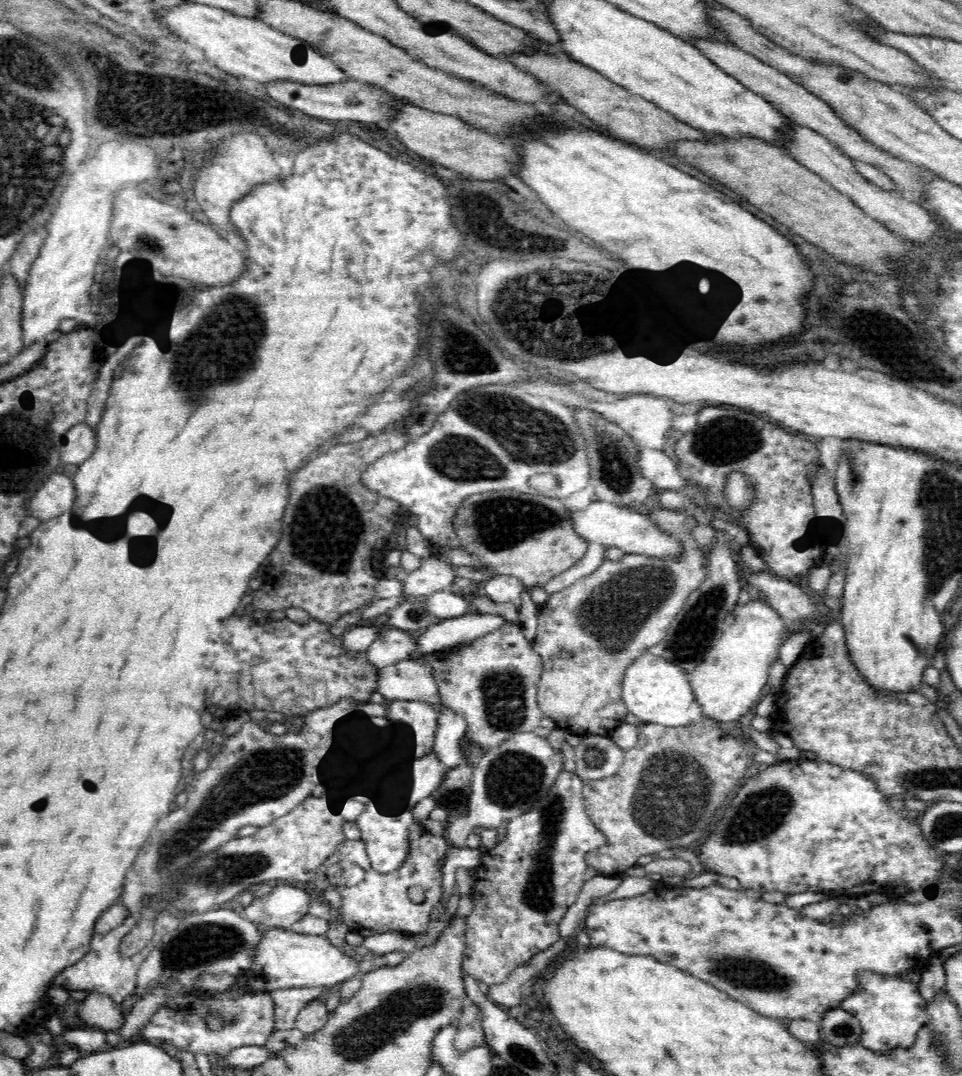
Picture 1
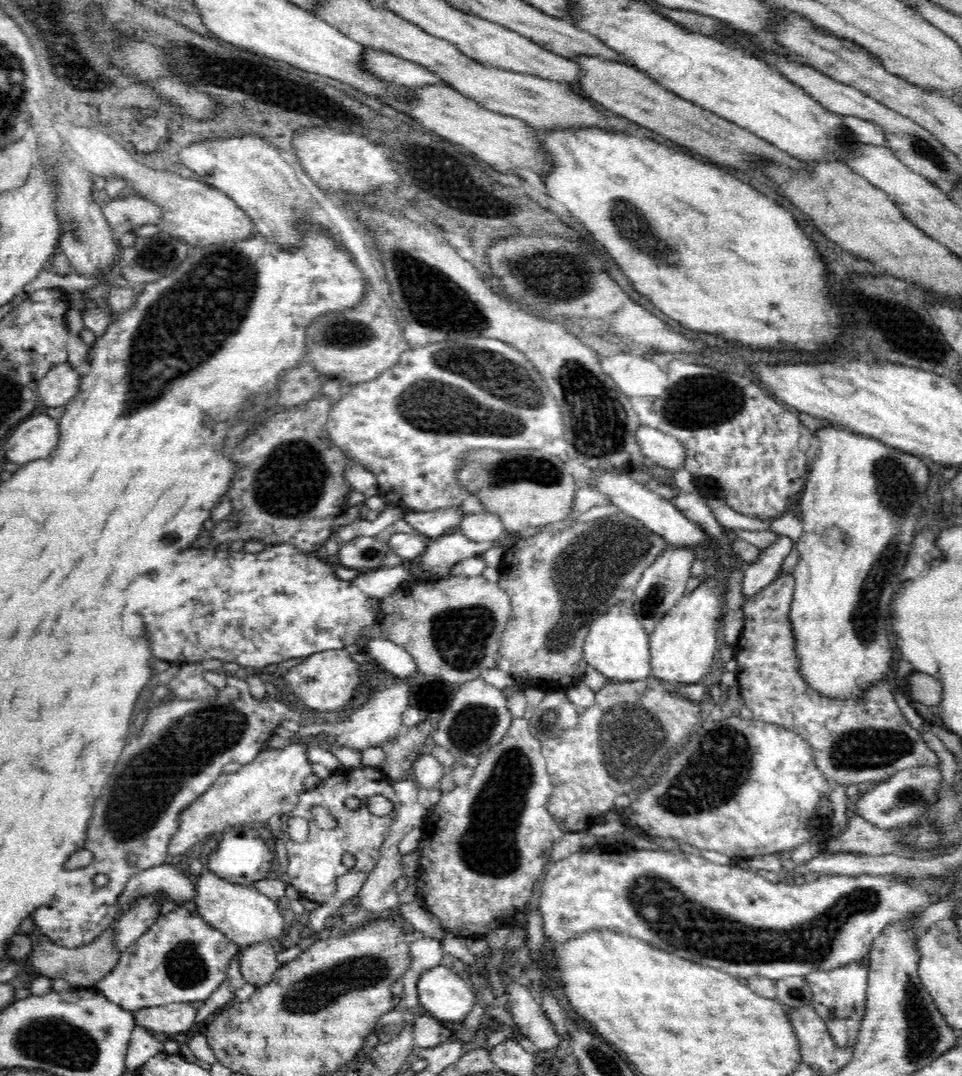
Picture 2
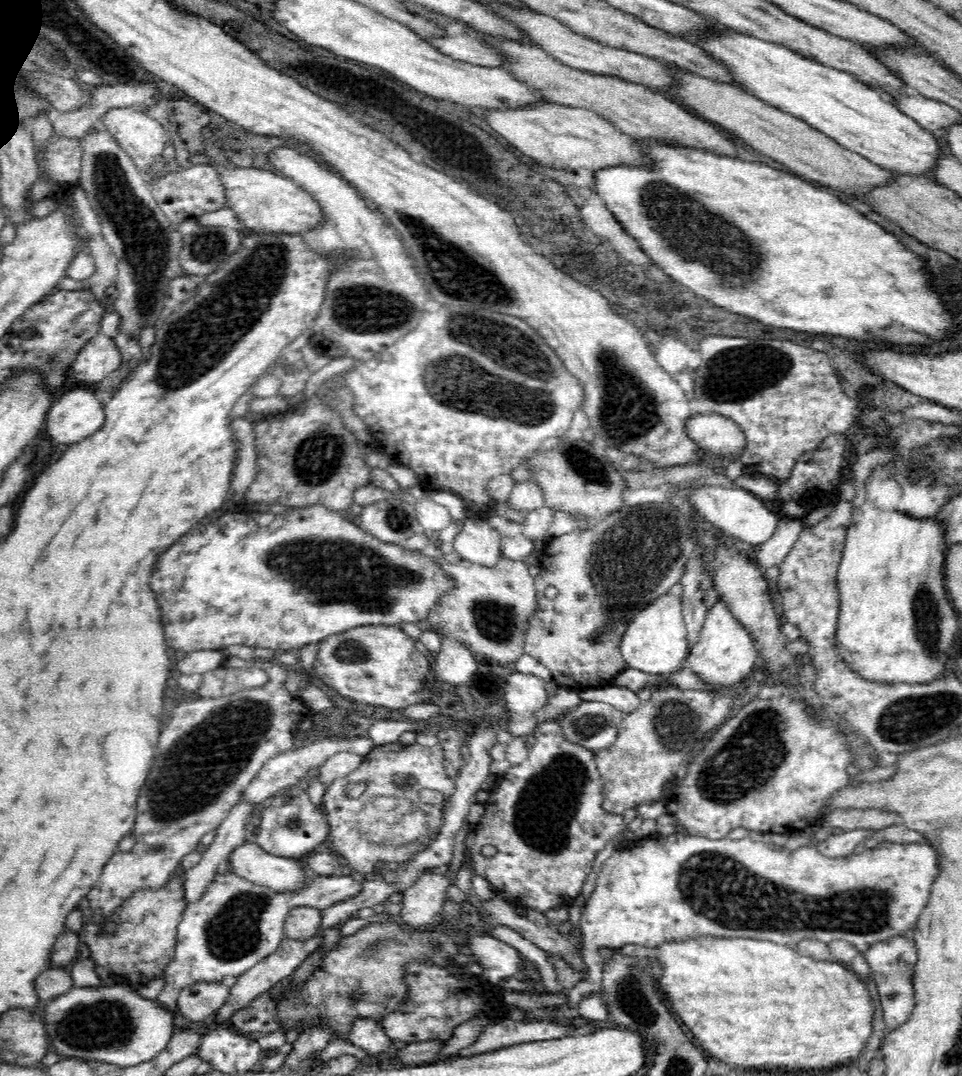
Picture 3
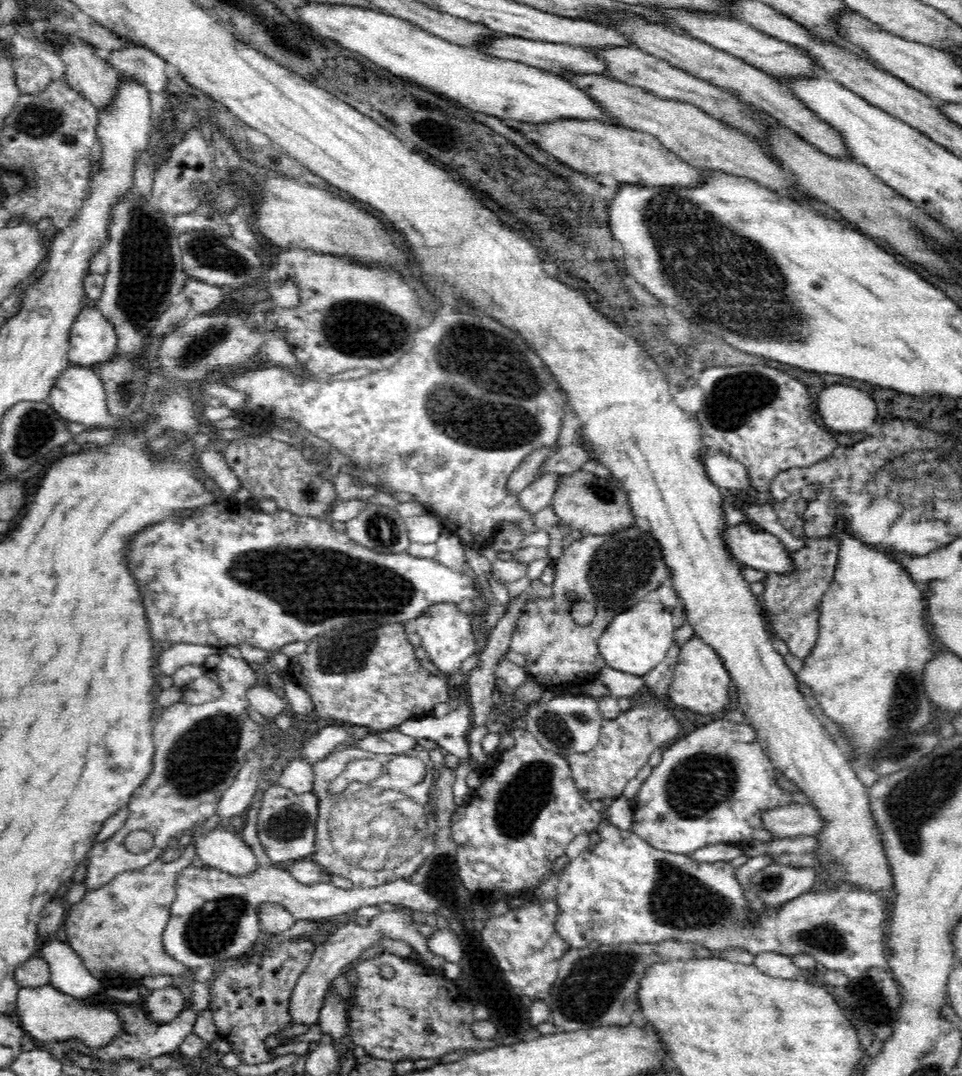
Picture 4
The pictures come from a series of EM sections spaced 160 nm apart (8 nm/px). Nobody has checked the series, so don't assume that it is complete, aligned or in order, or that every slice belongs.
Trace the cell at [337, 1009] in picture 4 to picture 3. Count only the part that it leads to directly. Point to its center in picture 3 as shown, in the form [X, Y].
[367, 1034]

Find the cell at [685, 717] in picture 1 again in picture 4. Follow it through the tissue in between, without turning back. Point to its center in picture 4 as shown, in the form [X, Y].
[636, 642]

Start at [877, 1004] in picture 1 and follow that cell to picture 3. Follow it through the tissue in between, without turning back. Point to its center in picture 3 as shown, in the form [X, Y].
[892, 963]

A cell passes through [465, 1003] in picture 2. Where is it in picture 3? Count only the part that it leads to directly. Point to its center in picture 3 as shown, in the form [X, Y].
[502, 962]

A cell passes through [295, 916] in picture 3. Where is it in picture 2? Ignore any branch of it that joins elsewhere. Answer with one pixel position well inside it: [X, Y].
[258, 966]

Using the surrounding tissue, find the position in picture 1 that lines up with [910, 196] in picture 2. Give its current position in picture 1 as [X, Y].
[934, 236]

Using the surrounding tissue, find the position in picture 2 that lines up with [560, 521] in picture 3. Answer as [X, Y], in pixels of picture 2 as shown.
[526, 535]

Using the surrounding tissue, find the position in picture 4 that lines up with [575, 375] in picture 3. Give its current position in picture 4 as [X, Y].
[575, 391]

